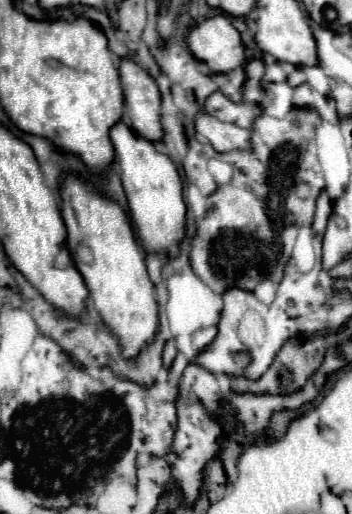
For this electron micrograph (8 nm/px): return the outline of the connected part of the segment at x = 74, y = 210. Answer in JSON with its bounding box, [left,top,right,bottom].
[62,176,158,360]

